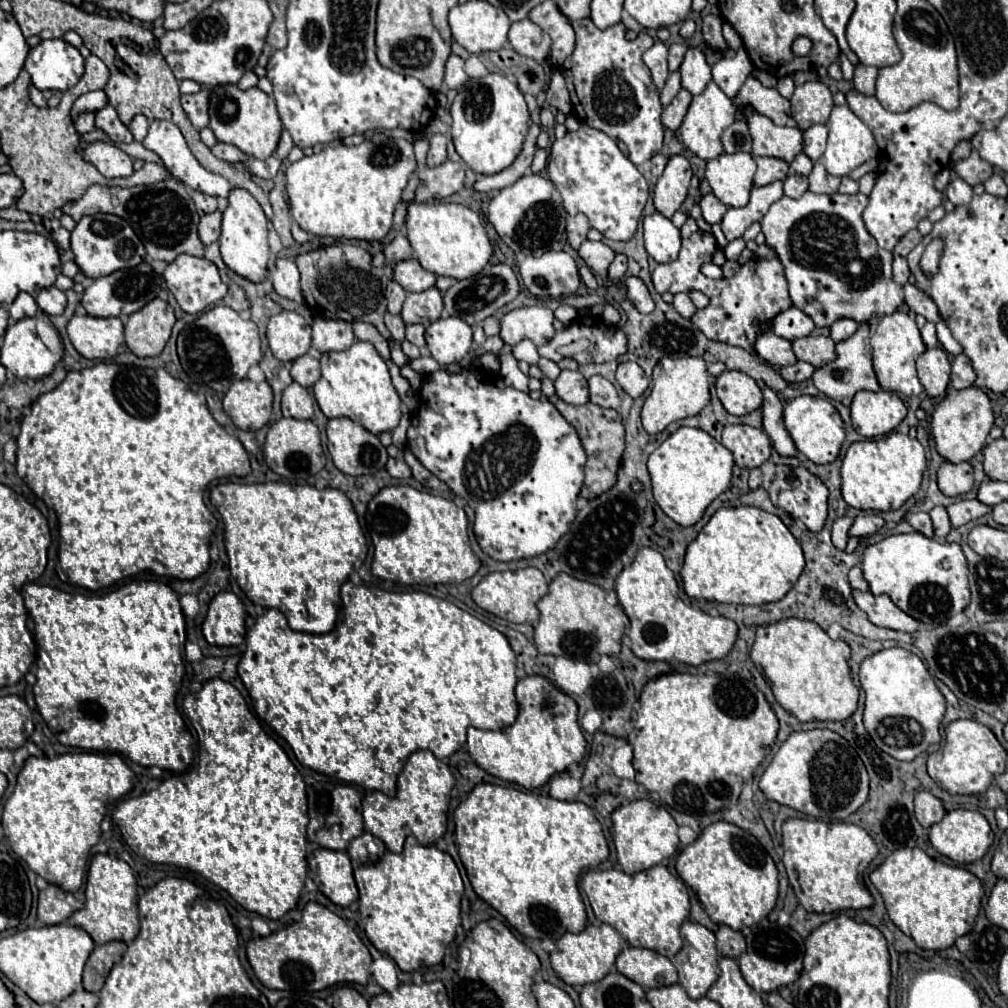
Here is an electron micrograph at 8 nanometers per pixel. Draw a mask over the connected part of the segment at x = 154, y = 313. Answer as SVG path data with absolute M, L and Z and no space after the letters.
M154 298L126 320L126 344L136 356L158 356L172 332L176 318L168 302Z

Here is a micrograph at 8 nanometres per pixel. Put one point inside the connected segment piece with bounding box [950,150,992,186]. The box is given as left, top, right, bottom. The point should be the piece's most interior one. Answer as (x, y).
(974, 170)

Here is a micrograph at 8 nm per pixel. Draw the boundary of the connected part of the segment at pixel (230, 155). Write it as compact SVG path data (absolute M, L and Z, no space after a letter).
M216 142L212 148L212 154L226 160L226 162L238 162L238 160L248 160L248 156L244 156L236 146L232 144L224 144L224 142Z

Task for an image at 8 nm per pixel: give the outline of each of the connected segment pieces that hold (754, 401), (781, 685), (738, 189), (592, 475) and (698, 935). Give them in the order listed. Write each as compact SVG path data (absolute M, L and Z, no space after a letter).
M722 372L716 380L716 392L726 412L734 416L750 414L762 404L760 386L754 382L754 378L742 372Z
M786 618L760 626L750 656L768 678L776 702L800 722L846 720L856 710L858 688L850 678L846 662L850 646L844 640L832 640L816 622Z
M722 154L708 160L706 180L714 196L726 206L746 206L752 190L756 162L750 154Z
M562 400L556 402L556 408L562 412L562 416L576 428L582 446L588 454L588 462L584 466L586 472L586 480L582 486L580 496L584 496L586 500L596 498L600 494L604 494L606 490L610 490L616 484L616 476L618 476L618 468L620 468L620 460L622 460L622 452L624 452L624 426L622 426L622 418L616 410L612 408L602 408L598 404L584 404L584 406L572 406L566 404Z
M686 920L680 928L684 946L672 958L672 964L678 970L678 984L688 992L690 998L702 998L706 990L720 976L716 938L702 924Z

